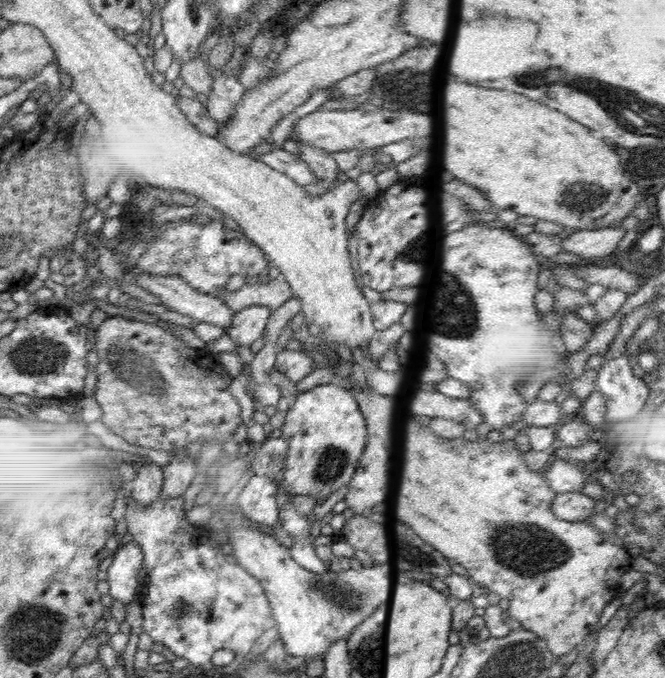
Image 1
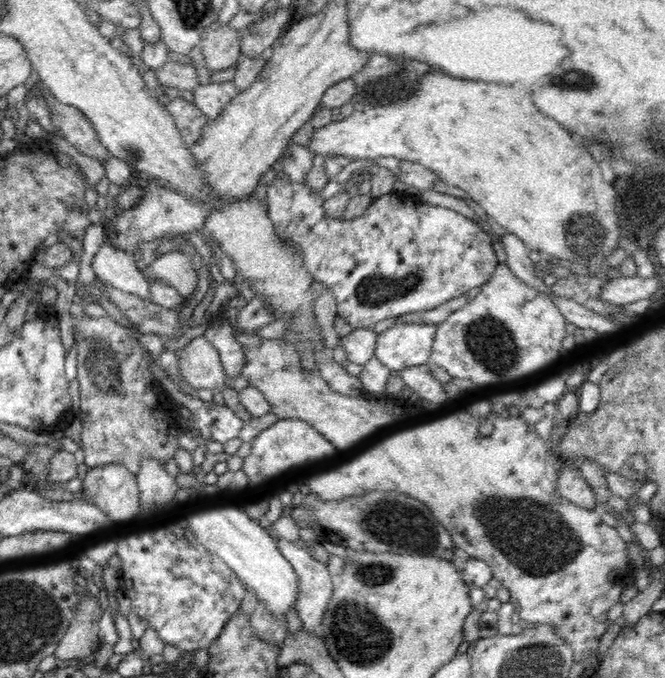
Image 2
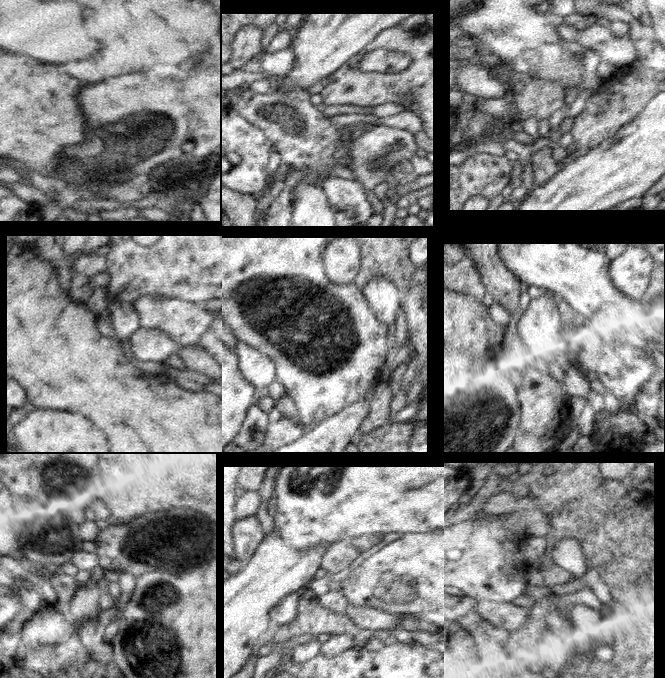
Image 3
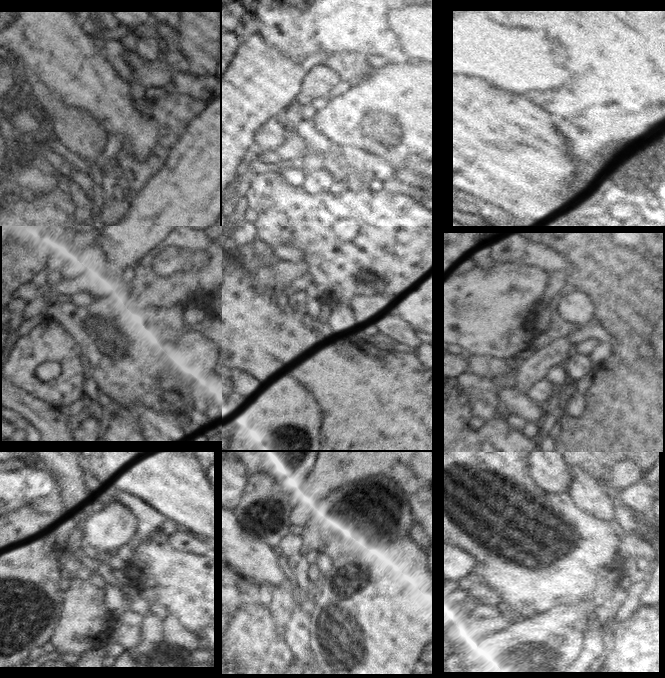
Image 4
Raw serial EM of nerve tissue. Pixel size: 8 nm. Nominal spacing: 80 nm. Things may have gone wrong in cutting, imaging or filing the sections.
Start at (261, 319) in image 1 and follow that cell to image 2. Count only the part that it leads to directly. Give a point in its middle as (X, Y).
(200, 365)

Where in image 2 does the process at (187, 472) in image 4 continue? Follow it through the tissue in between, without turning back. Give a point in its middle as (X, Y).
(220, 525)

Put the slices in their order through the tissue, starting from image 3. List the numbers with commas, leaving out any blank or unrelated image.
3, 4, 2, 1

